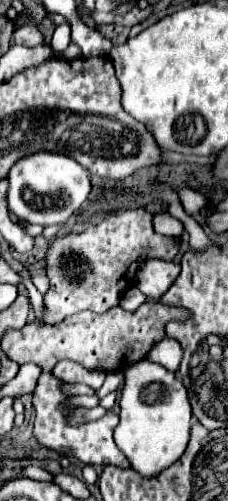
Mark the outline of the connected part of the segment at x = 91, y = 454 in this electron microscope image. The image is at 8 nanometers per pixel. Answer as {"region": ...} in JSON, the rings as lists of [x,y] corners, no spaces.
{"region":[[[45,371],[41,373],[37,387],[33,391],[33,409],[35,409],[35,423],[33,423],[33,437],[39,441],[39,445],[53,449],[57,453],[63,453],[67,457],[75,457],[81,463],[87,465],[117,465],[117,467],[129,467],[127,457],[119,451],[119,447],[113,441],[113,429],[119,423],[119,417],[113,411],[107,411],[101,419],[87,421],[81,425],[69,423],[69,415],[77,409],[75,405],[69,405],[71,399],[69,393],[63,391],[67,383],[63,379],[57,379],[53,373]]]}

